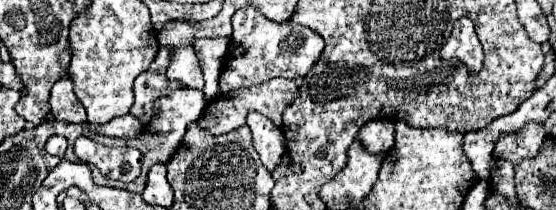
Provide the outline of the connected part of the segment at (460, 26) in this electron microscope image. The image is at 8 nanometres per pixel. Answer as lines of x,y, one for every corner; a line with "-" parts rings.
458,19
454,21
452,33
446,39
446,43
440,49
440,59
458,59
462,65
466,65
468,73
474,75
482,69
484,63
484,51
476,37
474,25
470,19

